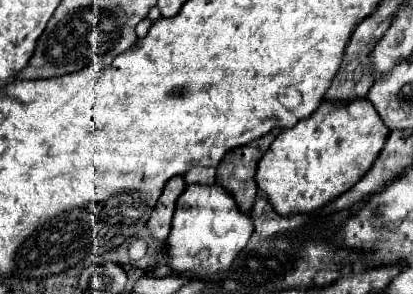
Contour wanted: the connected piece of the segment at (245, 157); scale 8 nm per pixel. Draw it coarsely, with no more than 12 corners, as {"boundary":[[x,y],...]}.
{"boundary":[[277,135],[229,151],[217,167],[217,183],[251,211],[257,163]]}

